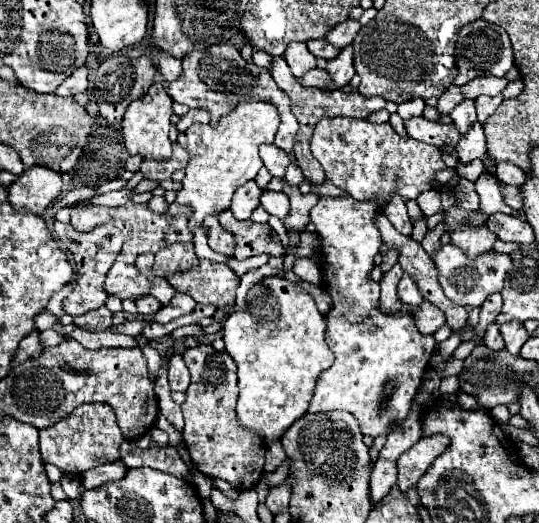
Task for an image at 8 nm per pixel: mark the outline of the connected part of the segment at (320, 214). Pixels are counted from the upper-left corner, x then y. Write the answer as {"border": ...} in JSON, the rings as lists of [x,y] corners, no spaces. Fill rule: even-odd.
{"border":[[[349,194],[341,198],[319,198],[317,206],[311,210],[311,222],[317,226],[317,234],[323,242],[323,286],[333,298],[333,308],[325,320],[327,344],[335,354],[335,362],[317,378],[307,412],[351,412],[361,432],[371,438],[393,432],[409,414],[417,394],[415,390],[421,384],[425,368],[429,368],[429,358],[437,344],[433,336],[421,336],[421,332],[417,332],[413,316],[405,312],[381,314],[377,308],[379,282],[369,280],[369,272],[373,270],[373,258],[383,242],[373,222],[379,212],[381,204],[377,198],[373,198],[373,202],[359,202]],[[387,382],[393,382],[395,388],[389,400],[383,402],[381,396]]]}

